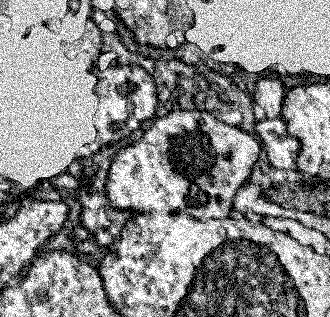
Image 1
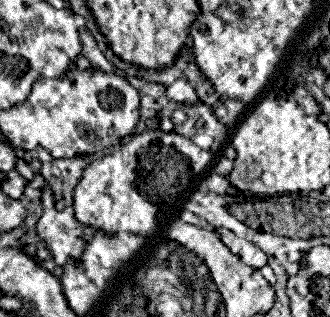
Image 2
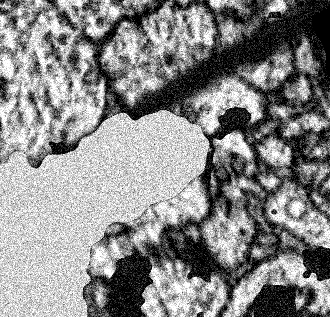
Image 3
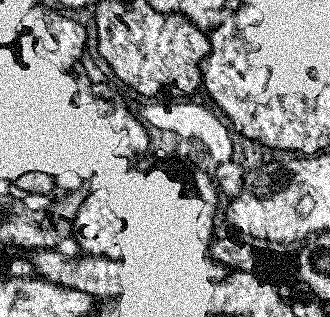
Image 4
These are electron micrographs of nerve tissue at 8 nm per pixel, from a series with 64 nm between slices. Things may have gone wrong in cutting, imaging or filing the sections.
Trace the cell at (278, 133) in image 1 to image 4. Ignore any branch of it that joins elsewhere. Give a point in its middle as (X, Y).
(231, 178)

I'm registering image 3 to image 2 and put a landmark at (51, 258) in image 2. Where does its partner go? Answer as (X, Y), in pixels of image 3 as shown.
(238, 261)

